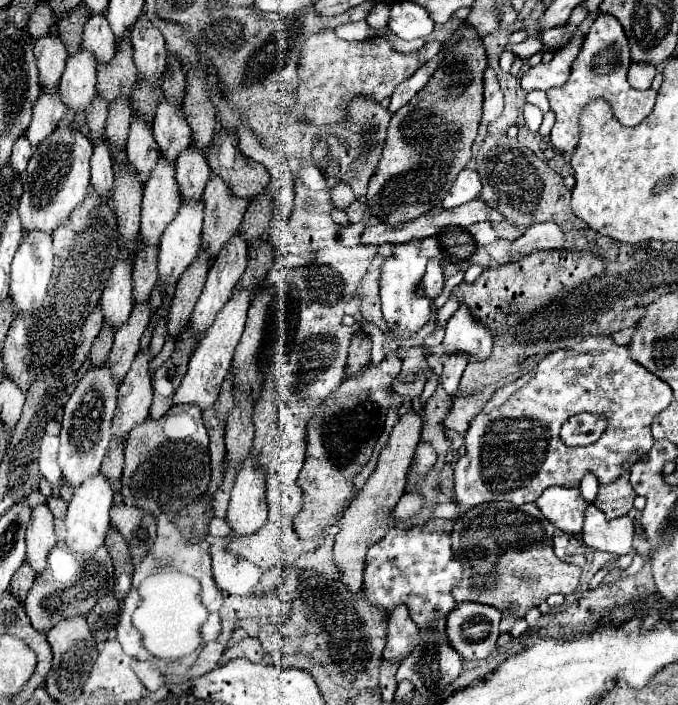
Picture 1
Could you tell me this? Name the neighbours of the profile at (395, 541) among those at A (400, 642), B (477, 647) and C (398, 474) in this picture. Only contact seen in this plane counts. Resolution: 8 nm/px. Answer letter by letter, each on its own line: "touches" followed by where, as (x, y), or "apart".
A: touches (408, 614)
B: touches (451, 610)
C: touches (379, 538)

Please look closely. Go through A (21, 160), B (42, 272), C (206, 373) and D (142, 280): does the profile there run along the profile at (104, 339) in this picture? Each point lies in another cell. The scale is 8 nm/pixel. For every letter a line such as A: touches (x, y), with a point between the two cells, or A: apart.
A: apart
B: apart
C: apart
D: apart

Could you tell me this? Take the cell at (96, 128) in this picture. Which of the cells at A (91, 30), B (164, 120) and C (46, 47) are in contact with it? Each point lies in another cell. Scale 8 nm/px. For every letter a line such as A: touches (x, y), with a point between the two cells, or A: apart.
A: apart
B: apart
C: apart

